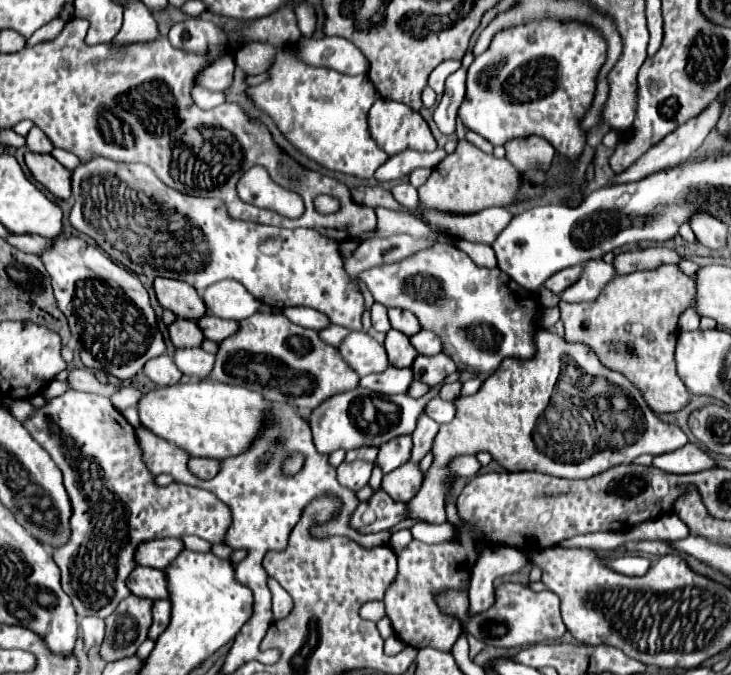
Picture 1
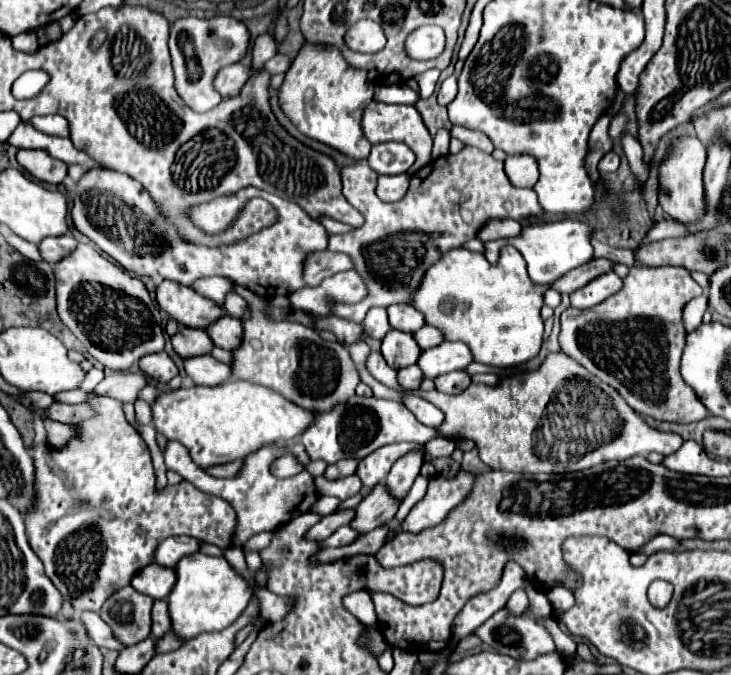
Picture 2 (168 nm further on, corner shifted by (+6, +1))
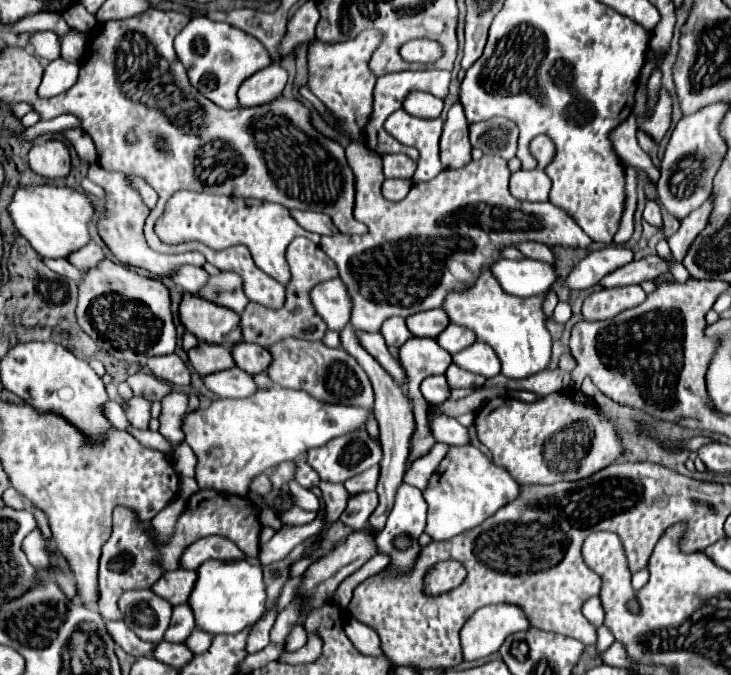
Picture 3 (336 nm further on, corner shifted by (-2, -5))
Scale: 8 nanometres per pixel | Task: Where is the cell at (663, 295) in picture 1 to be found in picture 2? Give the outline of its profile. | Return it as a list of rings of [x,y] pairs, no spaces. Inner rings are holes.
[[[633,266],[617,294],[587,310],[567,308],[561,314],[559,346],[593,376],[615,386],[635,412],[679,424],[703,420],[709,416],[709,410],[679,374],[679,358],[685,338],[681,310],[691,298],[701,294],[701,286],[685,268]],[[601,324],[613,324],[619,328],[599,330]]]

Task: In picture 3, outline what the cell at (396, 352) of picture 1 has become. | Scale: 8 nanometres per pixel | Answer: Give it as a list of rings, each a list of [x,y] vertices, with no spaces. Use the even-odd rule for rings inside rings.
[[[411,338],[401,348],[401,364],[407,372],[407,396],[413,404],[425,406],[425,398],[419,390],[421,382],[433,374],[445,374],[451,366],[451,354],[445,352],[431,338]]]

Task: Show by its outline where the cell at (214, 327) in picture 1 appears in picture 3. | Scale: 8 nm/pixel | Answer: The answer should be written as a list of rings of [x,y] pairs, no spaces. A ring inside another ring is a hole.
[[[239,342],[233,346],[233,358],[235,358],[235,364],[251,376],[267,372],[267,368],[273,362],[271,354],[265,348],[259,348],[257,344],[247,344],[247,342]]]

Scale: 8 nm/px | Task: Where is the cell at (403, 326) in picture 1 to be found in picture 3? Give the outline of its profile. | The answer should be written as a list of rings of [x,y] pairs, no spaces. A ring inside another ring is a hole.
[[[435,308],[431,312],[419,312],[417,316],[407,318],[407,328],[415,336],[429,336],[437,338],[449,326],[449,316],[443,308]]]

